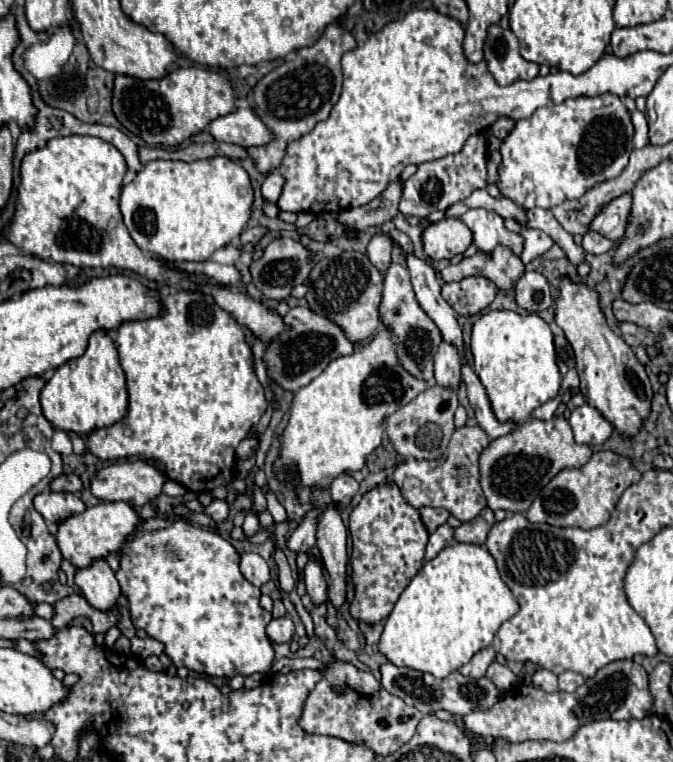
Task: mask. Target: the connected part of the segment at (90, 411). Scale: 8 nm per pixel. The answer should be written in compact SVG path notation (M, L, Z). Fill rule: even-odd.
M97 330L89 338L83 356L61 364L41 390L41 408L45 418L65 432L73 430L87 436L95 428L107 428L127 412L125 374L119 366L119 356L113 338L107 330Z

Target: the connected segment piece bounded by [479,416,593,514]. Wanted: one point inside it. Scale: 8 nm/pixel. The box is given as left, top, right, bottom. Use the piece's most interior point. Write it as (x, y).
(514, 468)

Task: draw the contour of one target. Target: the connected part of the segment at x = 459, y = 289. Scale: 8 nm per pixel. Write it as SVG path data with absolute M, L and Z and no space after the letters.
M469 276L459 282L443 284L441 296L445 302L461 316L473 316L487 308L497 294L497 288L491 280L483 276Z

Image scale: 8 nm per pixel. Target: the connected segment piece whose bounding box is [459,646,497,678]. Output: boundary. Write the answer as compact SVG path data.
M487 646L487 648L479 650L467 664L463 664L459 668L459 672L463 676L469 676L469 678L483 678L485 672L487 672L487 668L489 668L489 664L495 662L495 656L497 656L495 648L493 646Z

